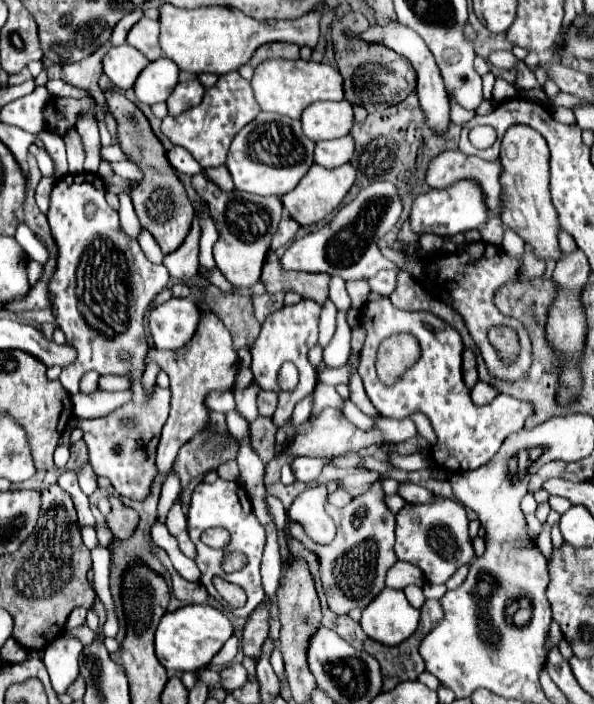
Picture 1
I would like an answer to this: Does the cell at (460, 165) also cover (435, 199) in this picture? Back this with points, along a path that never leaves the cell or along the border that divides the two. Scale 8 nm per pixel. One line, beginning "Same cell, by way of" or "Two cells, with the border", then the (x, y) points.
Two cells, with the border (431, 189), (450, 188), (456, 182), (473, 180), (482, 189), (489, 217)

